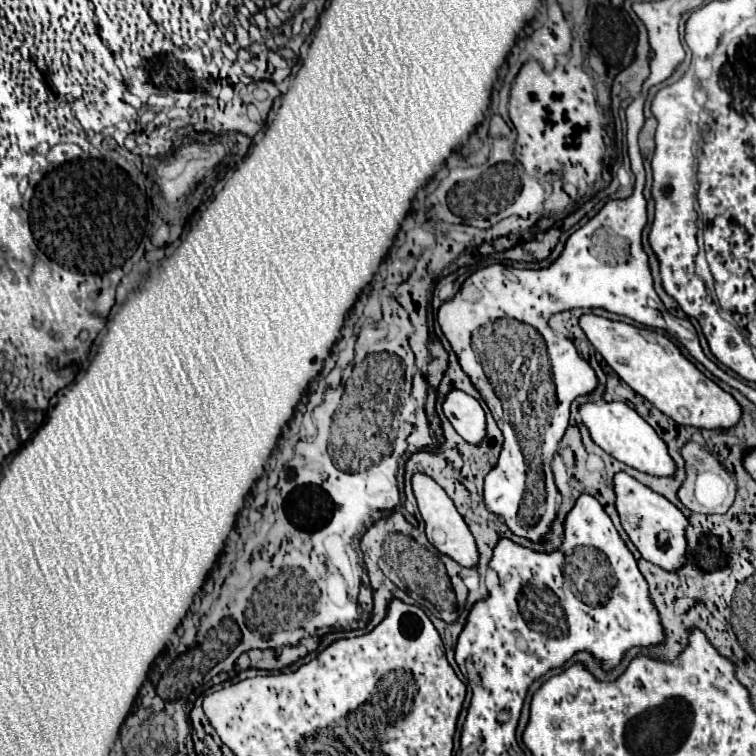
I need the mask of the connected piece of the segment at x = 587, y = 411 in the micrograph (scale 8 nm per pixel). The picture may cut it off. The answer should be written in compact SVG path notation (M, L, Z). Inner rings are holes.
M586 402L578 408L582 424L588 428L590 438L610 456L616 460L646 472L654 476L672 476L674 474L674 462L668 456L666 444L660 440L660 436L654 432L654 428L642 420L634 408L630 408L624 402Z

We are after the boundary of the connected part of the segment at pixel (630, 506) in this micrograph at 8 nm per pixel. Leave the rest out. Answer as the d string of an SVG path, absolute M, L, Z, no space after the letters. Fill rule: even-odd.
M626 472L614 474L614 494L616 494L616 510L620 516L620 524L628 534L628 538L638 548L638 552L642 554L642 558L664 570L676 570L676 566L682 566L686 560L684 526L688 524L684 514L664 496L656 494L636 478L628 476Z

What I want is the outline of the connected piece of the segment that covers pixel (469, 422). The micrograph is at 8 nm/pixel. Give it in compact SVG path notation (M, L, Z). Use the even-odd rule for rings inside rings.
M452 388L442 404L444 416L454 430L470 444L478 444L486 436L486 418L480 402L462 390Z

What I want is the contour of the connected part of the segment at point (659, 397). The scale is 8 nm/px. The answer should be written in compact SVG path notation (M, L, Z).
M582 314L580 328L588 336L590 344L602 354L606 364L632 390L652 402L674 422L696 428L730 428L740 420L742 410L738 402L716 382L706 378L664 334L596 314Z

